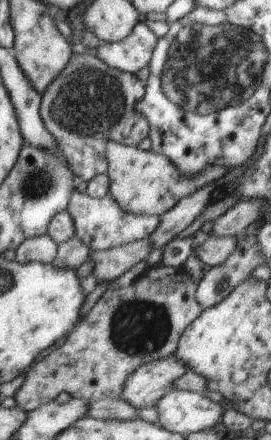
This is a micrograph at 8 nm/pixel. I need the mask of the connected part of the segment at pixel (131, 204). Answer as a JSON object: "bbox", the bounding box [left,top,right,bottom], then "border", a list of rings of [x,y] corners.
{"bbox":[105,142,230,218],"border":[[[110,142],[105,149],[109,168],[107,174],[110,180],[109,194],[125,212],[157,218],[171,210],[182,198],[202,189],[214,180],[223,178],[230,170],[223,166],[210,166],[197,176],[183,176],[175,164],[164,155],[145,151],[138,146],[123,145]]]}

